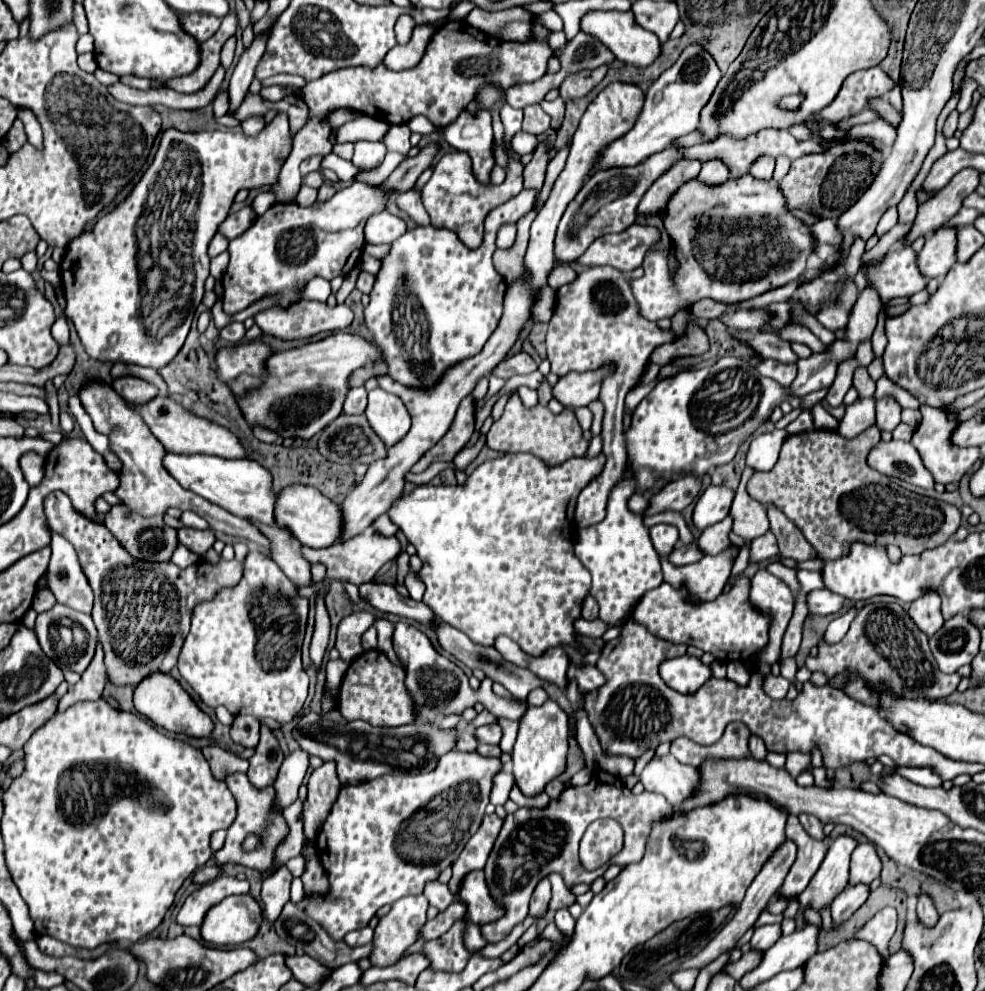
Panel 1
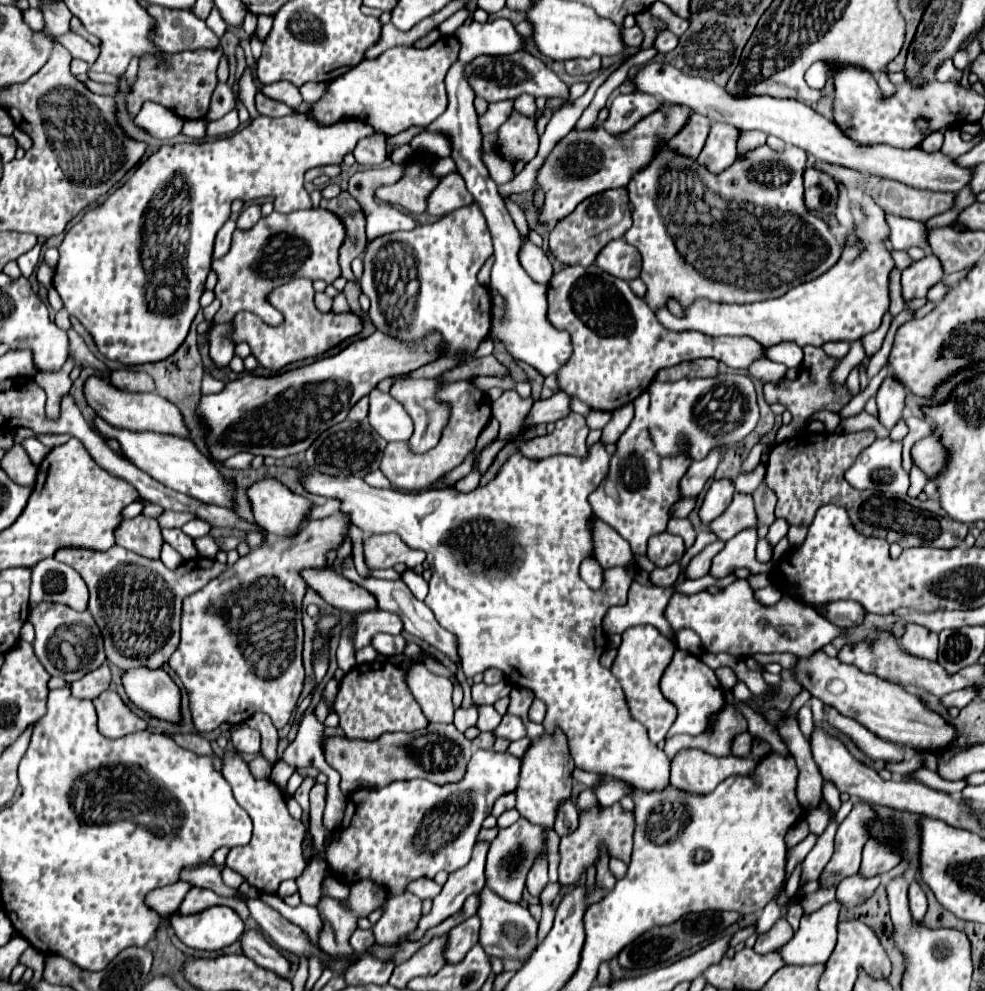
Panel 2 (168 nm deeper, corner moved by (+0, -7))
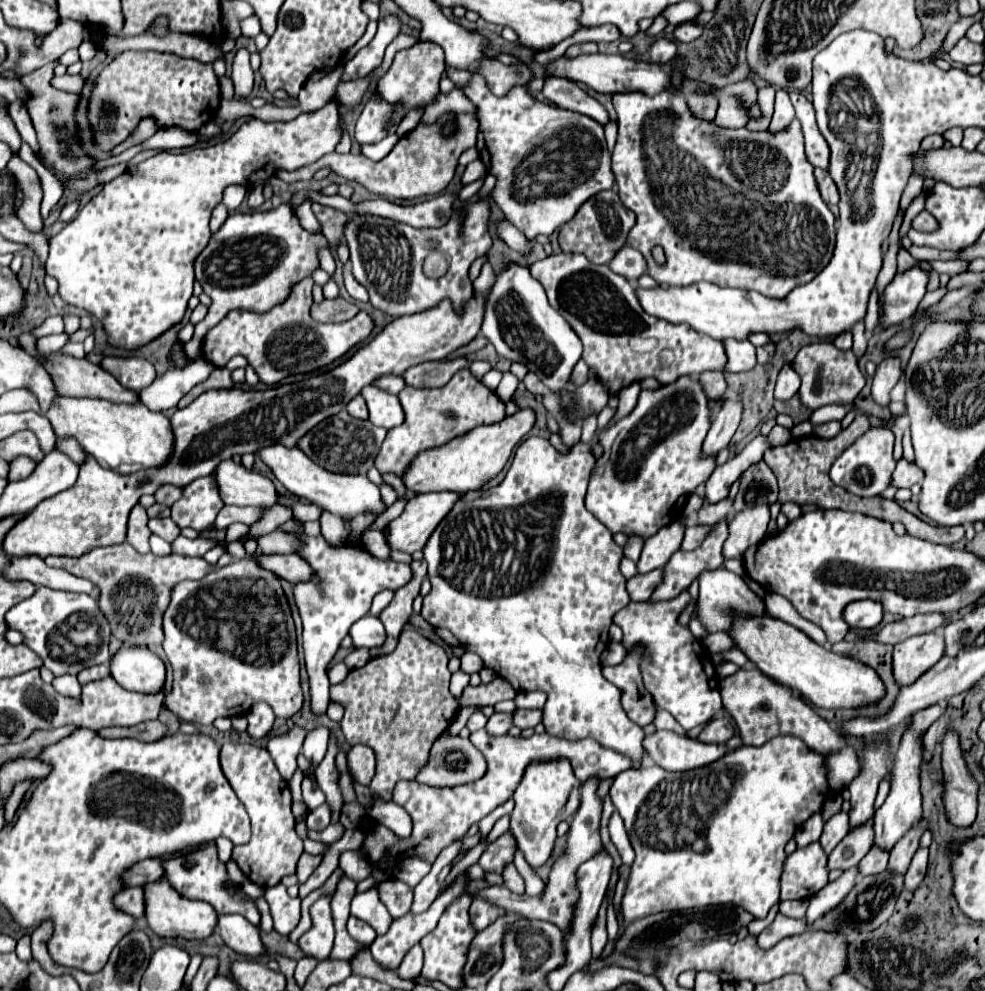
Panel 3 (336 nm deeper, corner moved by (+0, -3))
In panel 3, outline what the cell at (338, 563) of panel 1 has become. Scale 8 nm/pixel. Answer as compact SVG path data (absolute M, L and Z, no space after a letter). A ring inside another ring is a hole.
M428 492L428 494L418 494L418 496L410 498L404 512L384 528L384 534L386 534L390 548L402 550L408 554L422 550L426 546L430 534L444 520L444 516L448 516L448 512L454 508L454 504L460 498L462 498L462 494L458 494L458 492Z

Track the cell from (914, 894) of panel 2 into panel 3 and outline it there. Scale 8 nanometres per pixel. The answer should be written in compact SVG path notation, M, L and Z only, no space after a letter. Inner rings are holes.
M918 848L908 866L908 872L906 872L906 888L908 890L914 890L920 886L924 874L926 874L926 866L928 866L928 848Z

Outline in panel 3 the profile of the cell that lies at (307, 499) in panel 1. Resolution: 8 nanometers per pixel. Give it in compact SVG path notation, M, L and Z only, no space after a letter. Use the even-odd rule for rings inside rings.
M222 460L212 474L224 504L264 506L264 508L276 504L278 492L272 480L258 472L246 470L234 460Z

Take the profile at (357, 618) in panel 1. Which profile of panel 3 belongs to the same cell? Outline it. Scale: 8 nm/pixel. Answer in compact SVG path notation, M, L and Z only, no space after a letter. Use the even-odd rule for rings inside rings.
M424 560L412 562L412 570L414 570L412 580L404 588L396 590L394 600L380 614L382 624L386 628L386 641L381 647L375 647L369 650L371 658L388 654L396 648L398 636L400 636L404 624L408 622L408 618L412 614L412 602L420 594L420 584L426 578L426 564L424 564Z

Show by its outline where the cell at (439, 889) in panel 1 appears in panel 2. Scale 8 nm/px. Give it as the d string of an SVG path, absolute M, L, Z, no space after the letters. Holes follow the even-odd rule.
M420 878L420 880L416 880L416 882L412 882L410 886L408 886L408 890L412 892L412 894L416 894L420 900L432 900L432 898L436 898L442 888L436 884L434 880L428 880L428 878Z

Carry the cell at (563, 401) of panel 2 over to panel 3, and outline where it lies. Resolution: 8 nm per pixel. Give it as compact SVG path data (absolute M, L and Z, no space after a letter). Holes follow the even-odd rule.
M530 408L518 410L514 416L508 416L498 424L478 426L478 428L450 440L444 446L424 450L418 456L414 456L412 464L402 474L402 482L404 482L406 490L414 492L414 494L440 492L440 490L452 490L452 492L478 490L504 468L514 446L520 442L520 438L524 434L530 432L532 426L534 426L534 412Z

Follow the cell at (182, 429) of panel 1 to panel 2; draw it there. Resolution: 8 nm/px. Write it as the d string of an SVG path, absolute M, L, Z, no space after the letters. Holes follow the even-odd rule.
M92 376L84 384L84 394L88 404L98 412L100 418L104 418L108 424L114 428L124 428L130 432L156 432L156 434L170 434L170 436L180 436L190 440L190 430L184 422L184 414L180 408L176 408L170 400L164 400L160 394L132 394L132 392L122 392L114 388L110 382Z

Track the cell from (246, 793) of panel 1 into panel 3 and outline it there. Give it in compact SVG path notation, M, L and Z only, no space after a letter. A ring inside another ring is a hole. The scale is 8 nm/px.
M226 742L220 750L220 764L238 800L242 798L254 800L254 802L242 800L252 820L252 838L248 844L234 848L234 862L240 866L240 870L246 874L248 880L252 880L262 888L272 888L280 882L282 876L296 872L296 862L304 852L302 838L294 830L296 822L290 810L290 804L292 804L290 788L286 780L278 774L274 760L266 752L266 748L260 748L254 744ZM258 800L266 800L266 802L258 802Z

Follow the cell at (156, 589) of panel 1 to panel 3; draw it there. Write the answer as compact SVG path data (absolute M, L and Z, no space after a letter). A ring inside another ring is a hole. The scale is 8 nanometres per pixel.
M128 542L118 546L104 546L94 548L78 558L66 556L46 556L44 562L52 568L62 568L74 576L92 580L100 588L98 606L108 616L112 634L120 638L124 644L160 644L162 630L160 630L160 616L168 606L172 584L180 580L200 580L212 566L204 558L186 558L180 554L168 556L154 556L154 554L138 554Z

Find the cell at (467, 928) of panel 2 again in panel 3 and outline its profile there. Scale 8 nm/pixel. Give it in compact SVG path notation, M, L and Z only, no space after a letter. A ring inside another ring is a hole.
M474 898L472 900L472 906L470 906L470 918L472 918L472 924L474 928L480 932L484 930L488 924L492 924L496 918L504 916L506 910L496 906L496 904L490 904L488 900L482 900L482 898Z

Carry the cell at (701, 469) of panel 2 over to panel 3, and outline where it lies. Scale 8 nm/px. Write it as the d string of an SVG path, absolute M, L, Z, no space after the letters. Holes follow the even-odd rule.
M724 398L720 404L720 410L716 412L712 420L712 428L708 430L708 436L704 440L704 454L712 456L718 454L724 446L730 444L742 414L742 400L740 398Z

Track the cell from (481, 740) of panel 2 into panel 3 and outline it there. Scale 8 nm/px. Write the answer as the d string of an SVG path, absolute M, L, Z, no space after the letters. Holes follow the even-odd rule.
M496 712L494 716L490 716L486 728L488 728L488 732L492 732L494 736L506 734L506 732L512 728L512 712L508 712L508 714L498 714L498 712Z

